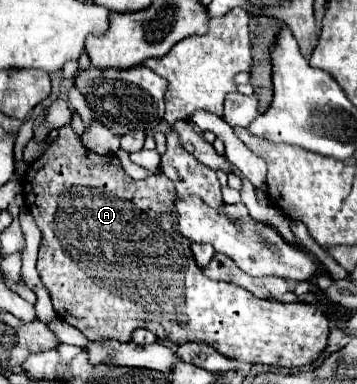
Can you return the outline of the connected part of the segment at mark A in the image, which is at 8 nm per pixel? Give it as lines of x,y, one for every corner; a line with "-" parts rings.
65,125
59,129
57,139
45,149
45,153
35,159
23,179
23,195
25,195
25,205
29,213
35,217
37,227
41,229
41,247
39,247
39,259
37,259
37,271
41,277
41,283
47,287
51,299
53,299
53,309
57,311
59,319
65,323
77,327
87,339
97,339
97,337
113,337
117,341
129,341
135,329
149,329
153,331
159,339
169,341
173,345
181,343
207,343
213,345
221,355
227,355
237,361
249,361
249,363
267,363
267,365
283,365
283,367
301,367
309,365
313,359
319,357
319,353
327,347
327,337
329,337
329,321
317,309
315,305
307,303
279,303
279,301
269,301
269,299
259,299
253,297
249,291
243,287
237,287
233,283
217,283
211,281
203,269
197,265
193,253
191,253
191,241
185,239
177,229
177,219
173,219
173,195
175,187
167,177
147,177
143,181
133,181
127,177
119,165
119,159
115,155
97,155
89,149
83,147
81,137
71,129
71,125

